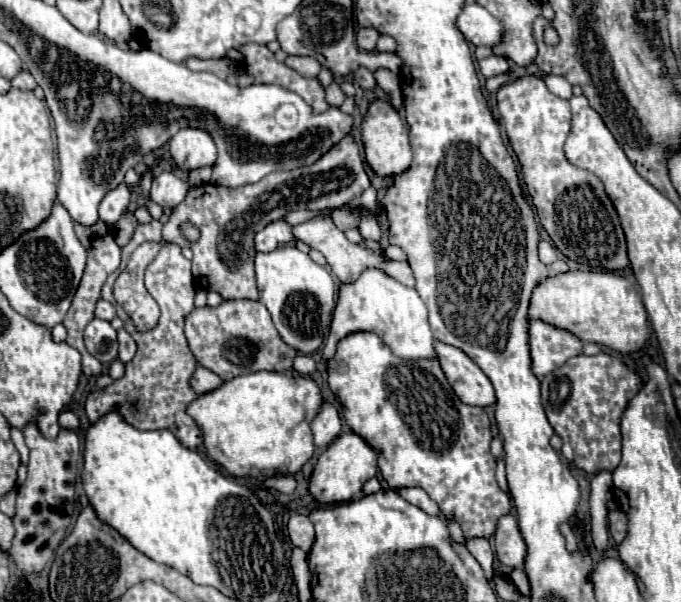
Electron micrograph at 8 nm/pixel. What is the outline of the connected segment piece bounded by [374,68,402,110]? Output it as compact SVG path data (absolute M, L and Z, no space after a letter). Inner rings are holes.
M378 68L374 72L374 78L378 82L378 86L388 94L390 104L394 104L396 110L402 108L402 92L400 92L400 76L386 70L386 68Z

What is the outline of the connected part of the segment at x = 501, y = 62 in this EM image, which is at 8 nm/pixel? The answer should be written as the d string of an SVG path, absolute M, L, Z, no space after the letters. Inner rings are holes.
M488 56L484 60L480 60L480 72L490 78L490 76L498 76L504 74L508 70L508 60L500 58L500 56Z

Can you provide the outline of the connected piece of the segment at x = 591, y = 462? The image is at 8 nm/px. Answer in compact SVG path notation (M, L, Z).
M600 352L596 356L578 354L570 360L566 360L560 368L546 374L540 382L542 406L546 410L546 416L554 428L554 432L562 436L562 442L564 442L562 454L588 474L598 474L602 470L612 472L620 462L620 448L622 448L618 422L620 422L620 416L622 416L626 404L640 390L640 386L642 386L642 378L636 372L628 370L620 360L616 360L604 352Z

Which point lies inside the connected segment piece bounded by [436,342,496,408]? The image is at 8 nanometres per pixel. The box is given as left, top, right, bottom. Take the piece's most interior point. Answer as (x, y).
(473, 387)

